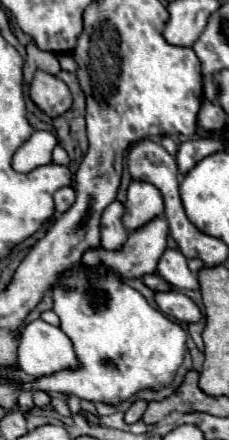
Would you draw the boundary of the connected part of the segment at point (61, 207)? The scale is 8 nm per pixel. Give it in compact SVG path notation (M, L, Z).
M63 186L63 188L59 188L59 190L53 194L53 198L55 198L55 210L57 210L57 214L61 214L61 212L65 212L65 210L73 204L75 192L73 192L71 186Z

